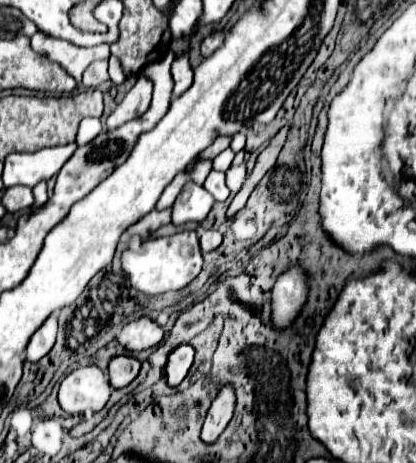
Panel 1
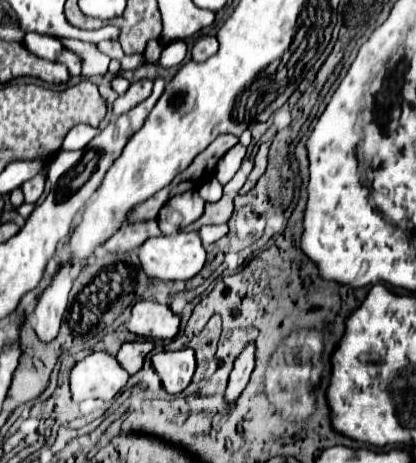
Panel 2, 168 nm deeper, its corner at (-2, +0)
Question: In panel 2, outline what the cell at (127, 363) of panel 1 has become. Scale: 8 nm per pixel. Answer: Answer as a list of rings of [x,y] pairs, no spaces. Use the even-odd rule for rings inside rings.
[[[138,340],[138,342],[126,342],[122,344],[120,352],[116,354],[120,366],[130,374],[134,376],[142,364],[144,364],[144,358],[148,356],[148,352],[154,348],[154,344],[150,340]]]

